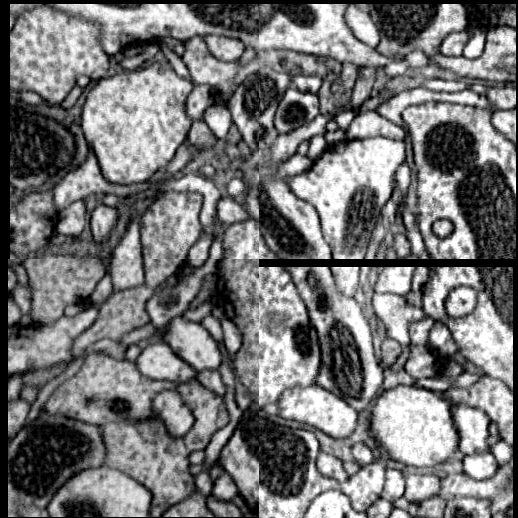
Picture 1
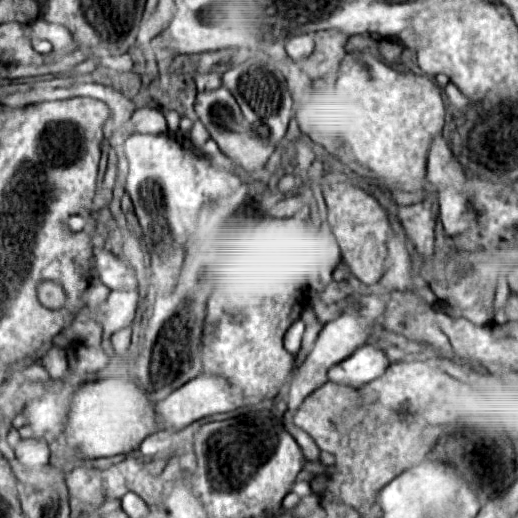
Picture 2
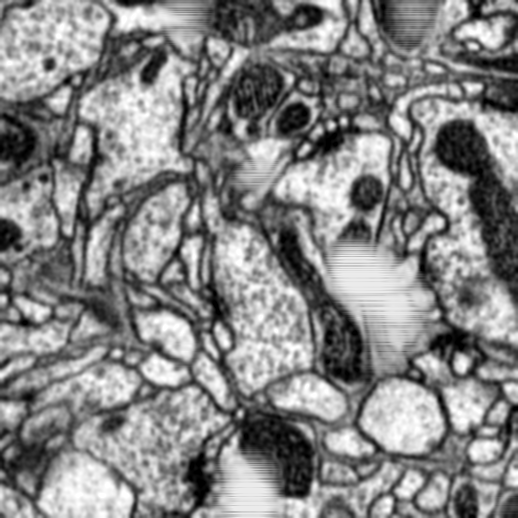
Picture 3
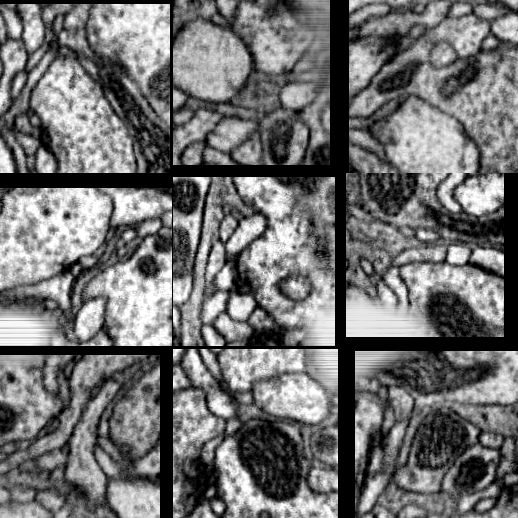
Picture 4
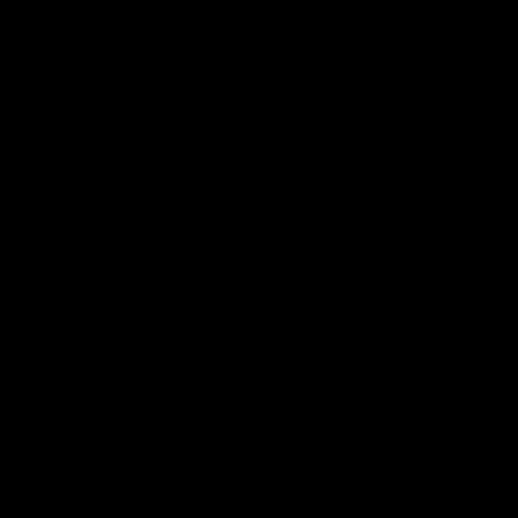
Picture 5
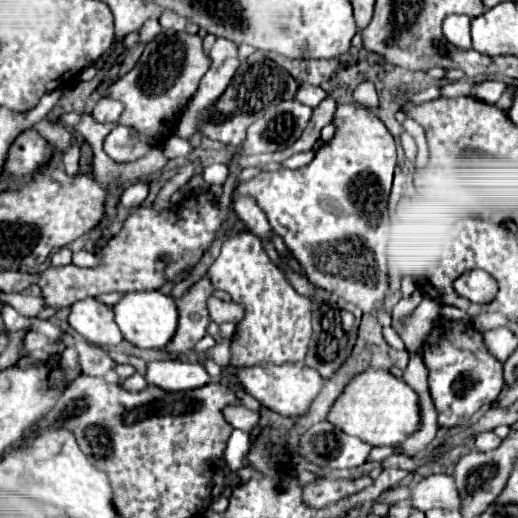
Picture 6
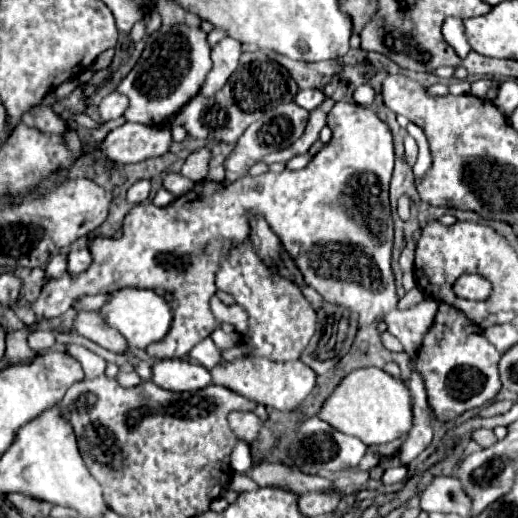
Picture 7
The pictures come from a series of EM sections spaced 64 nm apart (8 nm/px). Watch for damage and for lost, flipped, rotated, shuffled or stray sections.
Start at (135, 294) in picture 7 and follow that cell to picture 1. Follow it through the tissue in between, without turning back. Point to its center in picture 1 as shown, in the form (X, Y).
(190, 341)

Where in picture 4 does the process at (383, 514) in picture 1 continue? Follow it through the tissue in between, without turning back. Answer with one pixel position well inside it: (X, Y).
(192, 159)

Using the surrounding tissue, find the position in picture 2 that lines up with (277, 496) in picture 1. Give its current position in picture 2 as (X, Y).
(234, 489)

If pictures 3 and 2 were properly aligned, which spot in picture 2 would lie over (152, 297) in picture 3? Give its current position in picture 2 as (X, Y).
(365, 297)

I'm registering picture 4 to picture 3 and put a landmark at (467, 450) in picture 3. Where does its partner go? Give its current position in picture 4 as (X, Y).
(279, 96)

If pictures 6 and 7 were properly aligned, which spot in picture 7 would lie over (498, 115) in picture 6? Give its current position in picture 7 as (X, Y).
(498, 115)

